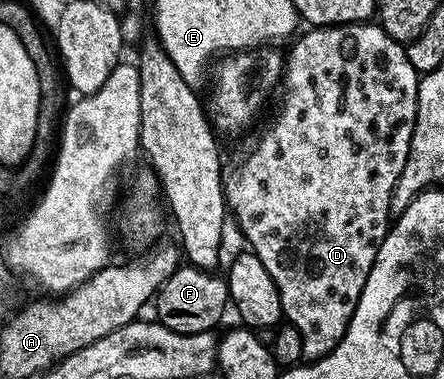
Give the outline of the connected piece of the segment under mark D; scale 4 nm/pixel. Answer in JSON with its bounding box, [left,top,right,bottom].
[224,23,420,362]

